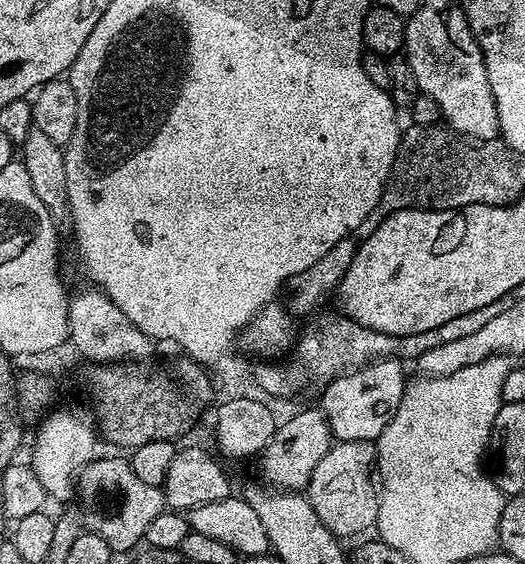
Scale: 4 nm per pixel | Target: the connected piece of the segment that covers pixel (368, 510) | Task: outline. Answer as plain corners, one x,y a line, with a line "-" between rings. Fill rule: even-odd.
339,440
331,443
328,454
320,458
316,470
312,470
310,484
304,490
316,518
328,526
339,538
358,536
378,523
379,489
376,487
376,448
371,441

